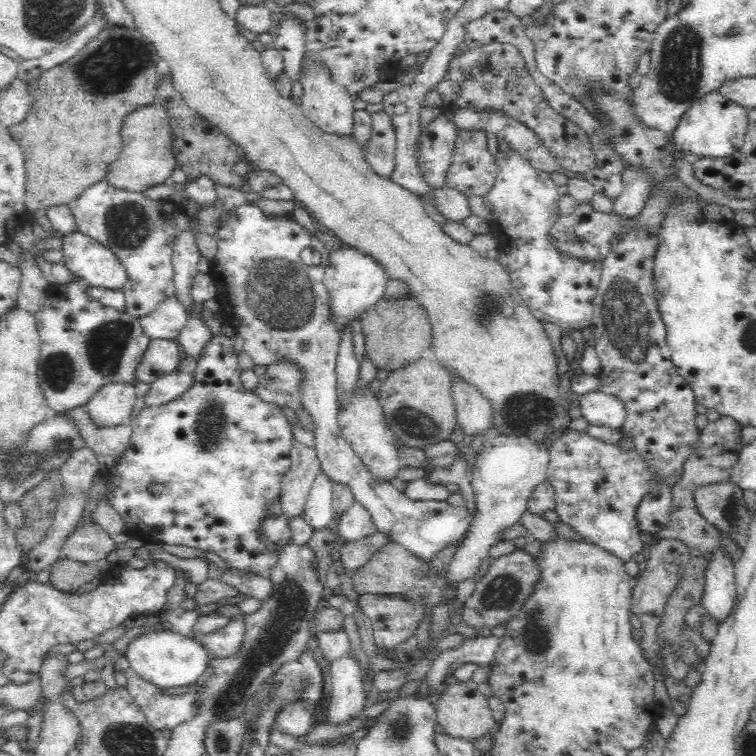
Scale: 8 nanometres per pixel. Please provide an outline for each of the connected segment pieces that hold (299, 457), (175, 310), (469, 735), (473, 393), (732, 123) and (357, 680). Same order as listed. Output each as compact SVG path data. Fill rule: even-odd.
M294 440L289 455L290 468L282 478L278 496L287 518L302 516L313 482L322 473L317 452L305 444Z
M170 295L161 302L154 312L140 317L144 332L152 339L176 340L188 317L187 308Z
M473 681L447 685L444 691L435 697L435 700L438 728L450 736L474 740L488 734L490 728L494 726L495 722L487 698L478 691L478 684L474 684Z
M453 380L453 399L457 414L457 426L464 436L478 436L494 426L492 405L473 385Z
M714 91L696 99L693 106L679 119L678 125L671 135L675 147L680 151L692 152L700 157L724 158L744 145L749 118L746 109Z
M344 654L330 662L332 696L325 723L346 725L365 709L364 682L360 664Z

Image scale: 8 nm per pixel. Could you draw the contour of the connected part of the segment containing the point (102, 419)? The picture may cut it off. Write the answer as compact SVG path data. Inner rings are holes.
M110 383L97 390L85 404L98 427L127 424L137 396L130 383Z

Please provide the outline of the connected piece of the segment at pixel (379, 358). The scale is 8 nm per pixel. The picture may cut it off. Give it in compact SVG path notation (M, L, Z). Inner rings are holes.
M410 297L397 301L380 299L358 322L365 336L367 358L378 370L396 371L430 352L431 323Z

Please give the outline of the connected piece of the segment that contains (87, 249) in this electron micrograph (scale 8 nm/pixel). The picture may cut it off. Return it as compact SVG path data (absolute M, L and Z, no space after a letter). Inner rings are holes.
M77 230L62 236L62 263L88 286L120 290L126 282L126 269L108 247Z

